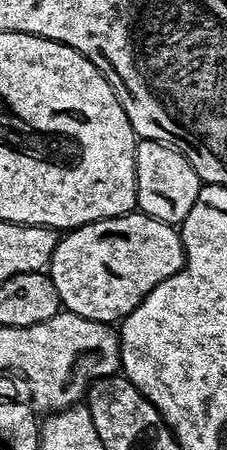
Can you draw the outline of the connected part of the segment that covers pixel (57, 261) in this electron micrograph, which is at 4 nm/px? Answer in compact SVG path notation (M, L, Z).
M133 211L65 232L56 242L46 272L58 287L60 304L67 312L119 323L158 283L170 279L183 266L184 244L179 228Z

